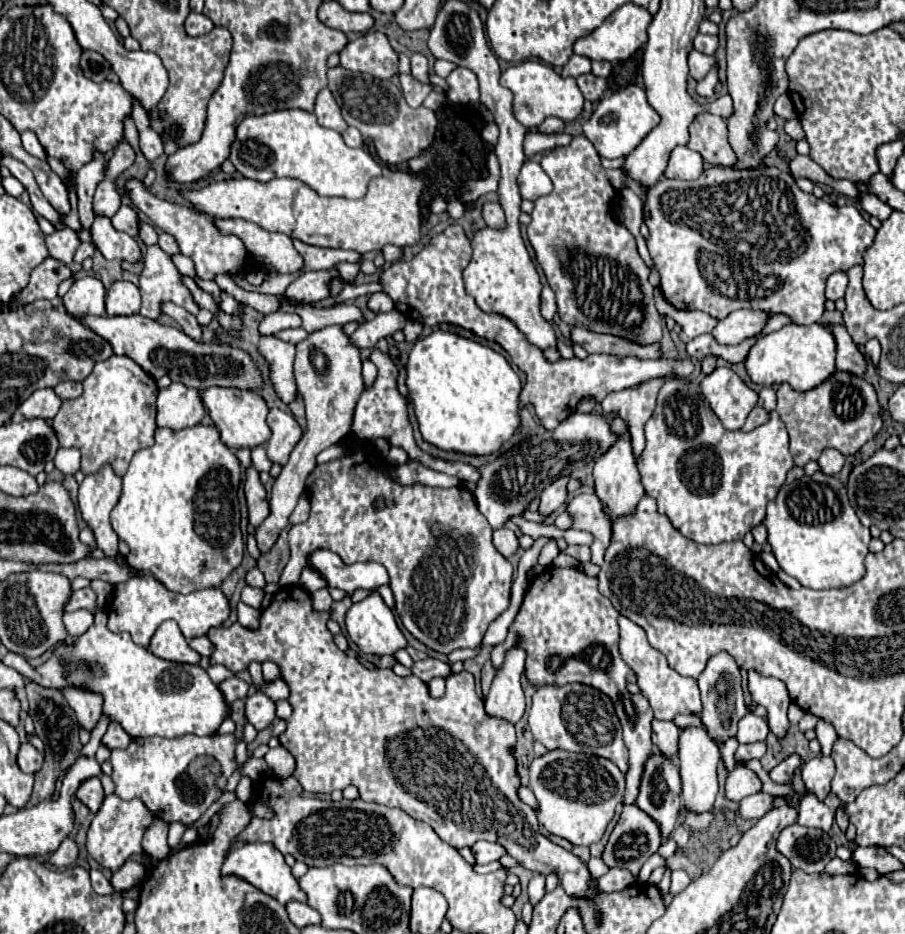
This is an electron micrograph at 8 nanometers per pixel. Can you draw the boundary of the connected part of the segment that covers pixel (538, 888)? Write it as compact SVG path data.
M534 875L530 879L530 885L528 885L528 899L532 905L538 905L540 899L544 897L544 877L542 875Z

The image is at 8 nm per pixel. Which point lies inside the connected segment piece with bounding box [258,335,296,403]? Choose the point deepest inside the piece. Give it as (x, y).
(281, 354)

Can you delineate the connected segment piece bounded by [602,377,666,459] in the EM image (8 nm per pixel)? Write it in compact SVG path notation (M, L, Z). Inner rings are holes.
M656 377L638 383L636 387L628 387L618 393L606 395L602 401L604 413L618 411L626 419L632 431L632 451L634 457L638 459L644 451L644 425L650 419L654 407L656 407L656 397L660 387L666 383L666 377Z

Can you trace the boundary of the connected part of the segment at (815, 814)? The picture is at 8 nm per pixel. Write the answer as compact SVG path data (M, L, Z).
M806 795L798 805L798 823L804 827L818 827L822 831L830 831L834 821L834 813L816 799L816 795Z

